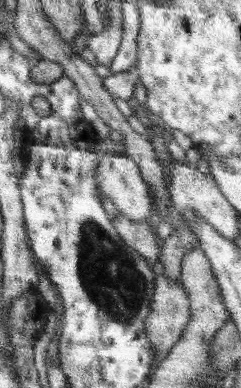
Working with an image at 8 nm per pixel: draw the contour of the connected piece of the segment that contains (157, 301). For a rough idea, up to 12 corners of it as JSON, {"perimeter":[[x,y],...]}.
{"perimeter":[[156,275],[144,331],[155,357],[169,355],[191,318],[180,280]]}

